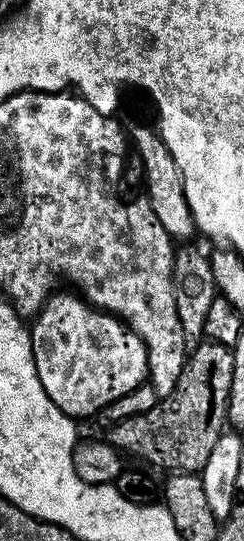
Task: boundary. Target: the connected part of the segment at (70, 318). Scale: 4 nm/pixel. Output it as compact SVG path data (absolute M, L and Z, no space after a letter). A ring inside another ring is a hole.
M53 293L31 323L34 364L46 396L73 420L99 415L111 402L145 385L149 377L144 341L115 314L97 310L75 293Z

